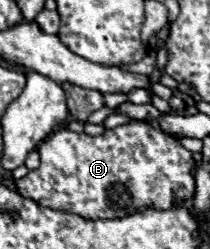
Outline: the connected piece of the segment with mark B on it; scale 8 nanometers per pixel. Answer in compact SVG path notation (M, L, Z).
M130 121L126 125L106 129L98 137L66 131L64 127L60 127L58 131L48 135L36 151L40 153L40 167L30 171L24 179L16 181L18 193L42 207L80 215L90 221L120 219L148 207L168 209L182 205L186 197L194 197L194 157L190 159L190 151L184 149L176 137L152 127L148 121Z

